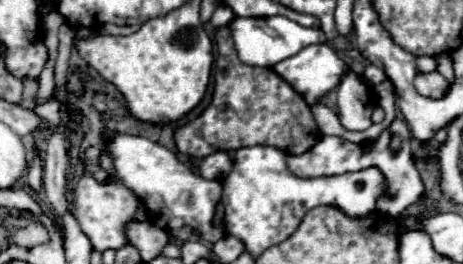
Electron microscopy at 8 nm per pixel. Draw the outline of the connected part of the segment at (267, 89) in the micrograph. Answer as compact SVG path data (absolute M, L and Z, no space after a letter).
M228 27L216 29L214 39L216 39L216 47L218 47L218 57L216 57L216 79L214 79L212 101L196 119L188 121L186 125L182 125L174 131L174 141L176 141L178 151L182 155L198 157L198 159L204 159L204 157L212 155L214 151L236 151L240 147L250 147L250 145L272 145L272 147L278 147L292 155L300 155L300 153L308 151L320 139L320 131L318 131L318 125L316 125L306 101L286 81L282 81L282 77L278 77L278 73L274 73L274 69L244 65L236 55Z

